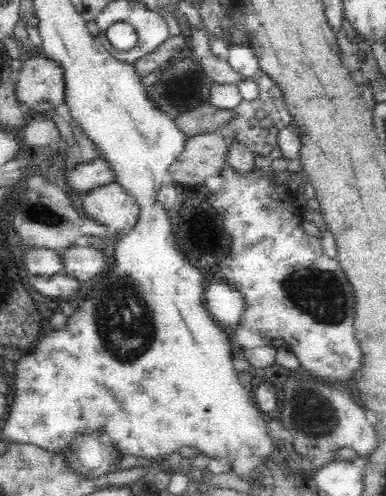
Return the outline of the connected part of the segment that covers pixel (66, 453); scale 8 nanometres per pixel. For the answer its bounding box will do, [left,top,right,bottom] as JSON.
[60,426,124,479]

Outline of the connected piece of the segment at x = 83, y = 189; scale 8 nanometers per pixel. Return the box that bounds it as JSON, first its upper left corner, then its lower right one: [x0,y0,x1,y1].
[69,156,118,199]

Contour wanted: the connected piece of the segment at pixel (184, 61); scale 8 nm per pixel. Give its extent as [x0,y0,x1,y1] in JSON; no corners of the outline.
[144,53,216,120]

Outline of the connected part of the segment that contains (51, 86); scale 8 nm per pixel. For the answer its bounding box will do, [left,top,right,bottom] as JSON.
[17,53,66,111]

